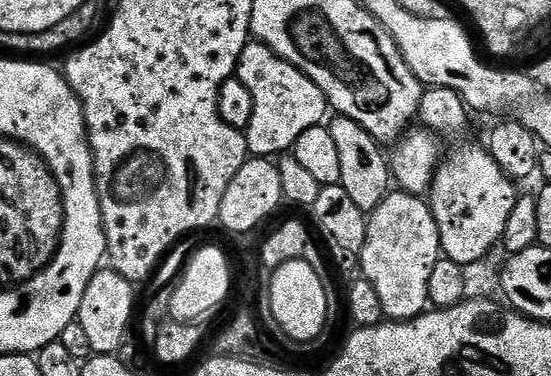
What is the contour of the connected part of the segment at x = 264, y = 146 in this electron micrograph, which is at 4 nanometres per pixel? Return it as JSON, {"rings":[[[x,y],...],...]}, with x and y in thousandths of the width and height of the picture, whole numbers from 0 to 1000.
{"rings":[[[457,106],[439,128],[426,205],[446,223],[446,245],[454,245],[454,266],[461,266],[461,309],[454,309],[446,348],[452,412],[468,420],[521,412],[541,362],[548,362],[555,340],[583,332],[590,322],[588,301],[597,301],[584,234],[539,176],[499,144],[481,112]]]}

